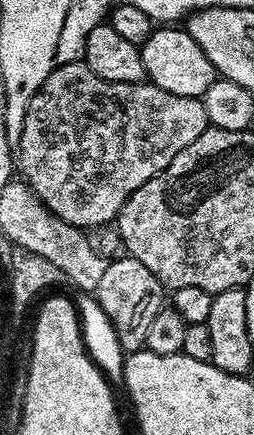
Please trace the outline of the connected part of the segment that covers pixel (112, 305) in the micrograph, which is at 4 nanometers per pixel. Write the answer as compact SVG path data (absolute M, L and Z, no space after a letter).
M120 255L117 261L108 261L106 271L102 271L102 279L98 279L98 287L94 291L96 301L101 305L106 318L113 324L117 332L118 343L125 354L139 353L146 343L146 334L154 315L166 305L166 287L138 259Z

